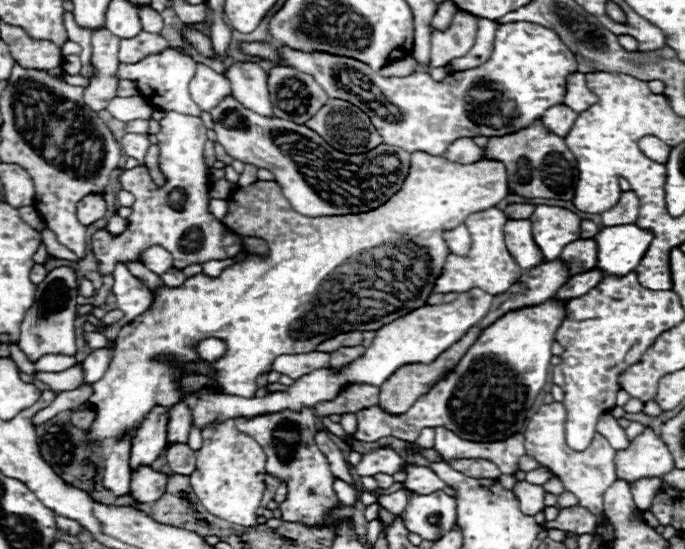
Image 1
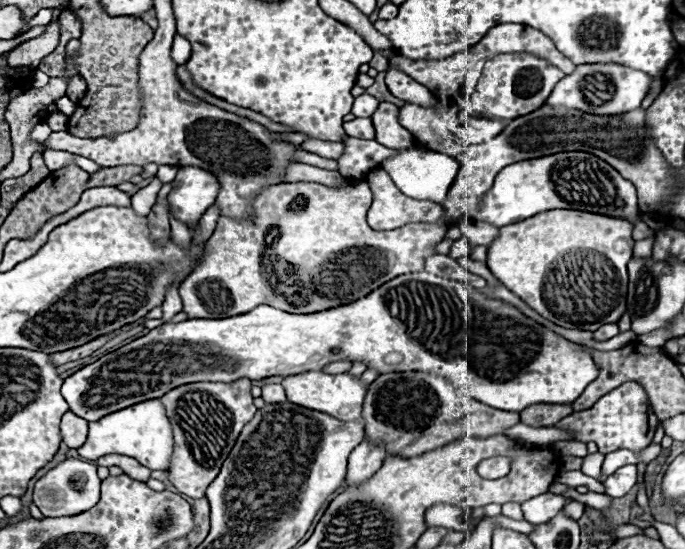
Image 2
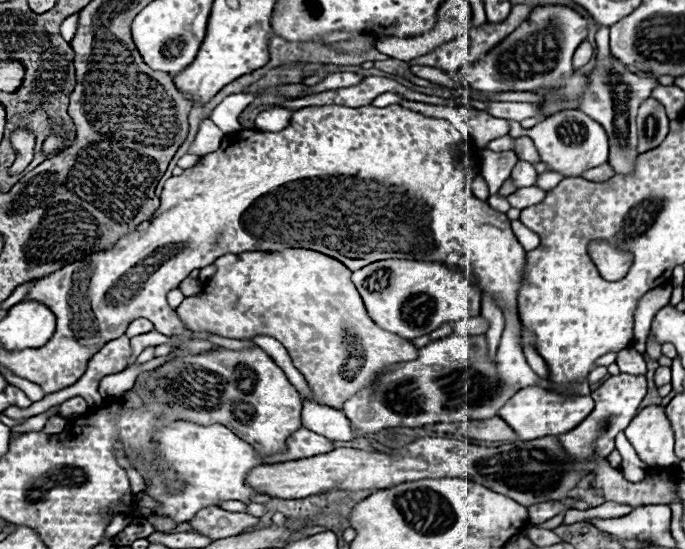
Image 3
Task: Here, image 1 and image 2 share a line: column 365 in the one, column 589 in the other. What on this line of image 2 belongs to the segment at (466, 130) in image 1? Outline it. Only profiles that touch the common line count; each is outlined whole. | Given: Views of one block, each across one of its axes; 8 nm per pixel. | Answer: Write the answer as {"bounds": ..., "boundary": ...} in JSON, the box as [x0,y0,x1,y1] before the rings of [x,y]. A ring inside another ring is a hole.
{"bounds":[546,64,652,114],"boundary":[[[580,64],[576,66],[576,70],[570,76],[564,76],[554,92],[550,94],[550,100],[546,100],[546,104],[554,104],[554,106],[570,106],[570,108],[578,108],[582,112],[590,112],[590,114],[616,114],[616,112],[630,112],[634,108],[638,108],[644,100],[644,96],[648,94],[652,84],[652,78],[642,72],[642,70],[634,70],[622,64]]]}

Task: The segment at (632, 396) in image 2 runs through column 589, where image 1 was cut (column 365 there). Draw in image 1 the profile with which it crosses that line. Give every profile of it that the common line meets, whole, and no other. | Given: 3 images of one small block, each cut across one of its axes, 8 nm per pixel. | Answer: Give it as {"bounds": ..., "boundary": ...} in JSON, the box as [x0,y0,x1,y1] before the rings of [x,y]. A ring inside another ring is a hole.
{"bounds":[354,298,566,442],"boundary":[[[554,298],[534,308],[520,308],[518,312],[508,312],[506,316],[502,316],[502,320],[496,320],[494,324],[484,328],[482,336],[470,346],[466,356],[462,356],[460,364],[452,372],[448,372],[428,394],[420,396],[408,412],[400,416],[390,416],[384,410],[380,410],[380,406],[364,408],[362,412],[356,412],[358,430],[354,438],[360,442],[376,442],[380,438],[392,436],[406,442],[416,442],[422,428],[436,428],[436,426],[444,426],[454,434],[458,434],[460,438],[472,442],[498,442],[498,440],[506,440],[512,434],[524,432],[526,414],[534,404],[536,396],[542,392],[542,386],[546,384],[554,334],[560,328],[564,316],[566,316],[566,304]]]}

